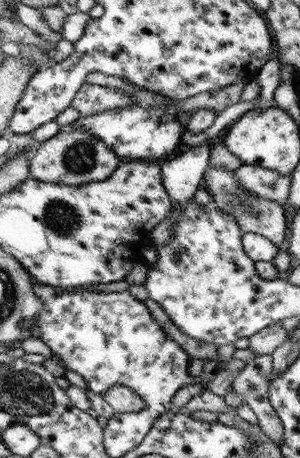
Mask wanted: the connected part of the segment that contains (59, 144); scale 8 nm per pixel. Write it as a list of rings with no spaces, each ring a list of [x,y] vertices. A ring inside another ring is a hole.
[[[74,127],[59,129],[52,138],[42,141],[30,158],[28,168],[29,176],[33,179],[75,187],[82,183],[106,180],[120,163],[122,160],[108,150],[104,142],[88,131]]]

